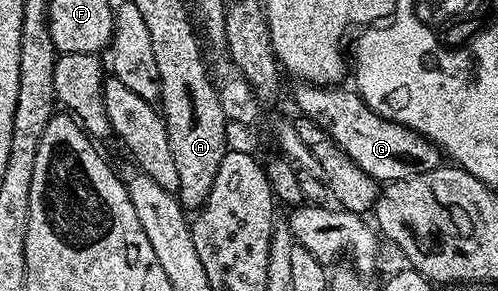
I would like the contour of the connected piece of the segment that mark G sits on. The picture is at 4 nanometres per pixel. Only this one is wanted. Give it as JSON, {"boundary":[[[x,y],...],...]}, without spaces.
{"boundary":[[[312,84],[298,85],[293,98],[297,101],[300,113],[304,117],[323,128],[379,184],[388,184],[395,180],[407,180],[411,176],[419,176],[423,172],[431,172],[436,166],[442,165],[443,154],[437,143],[429,142],[411,128],[398,122],[387,120],[373,111],[356,89],[341,90],[336,86],[314,86]]]}

